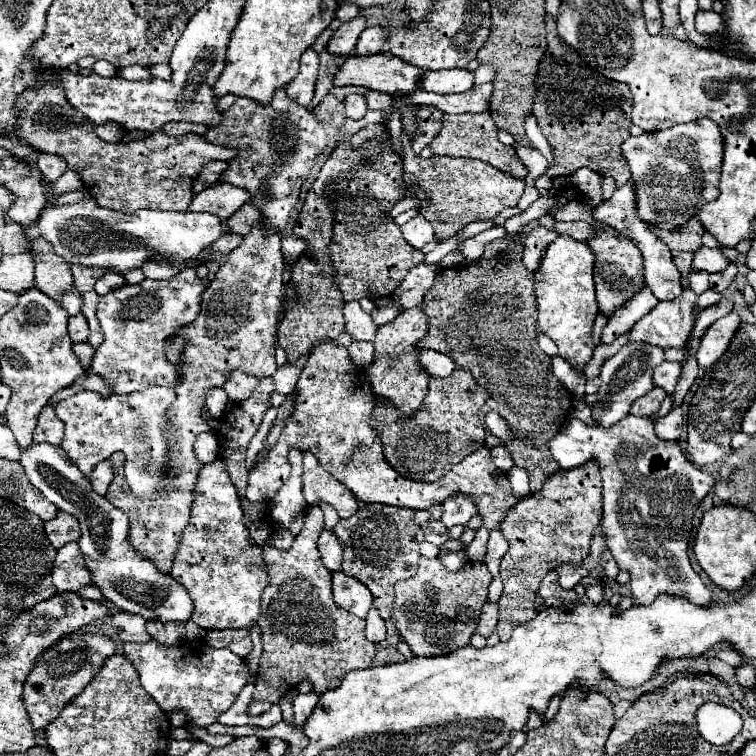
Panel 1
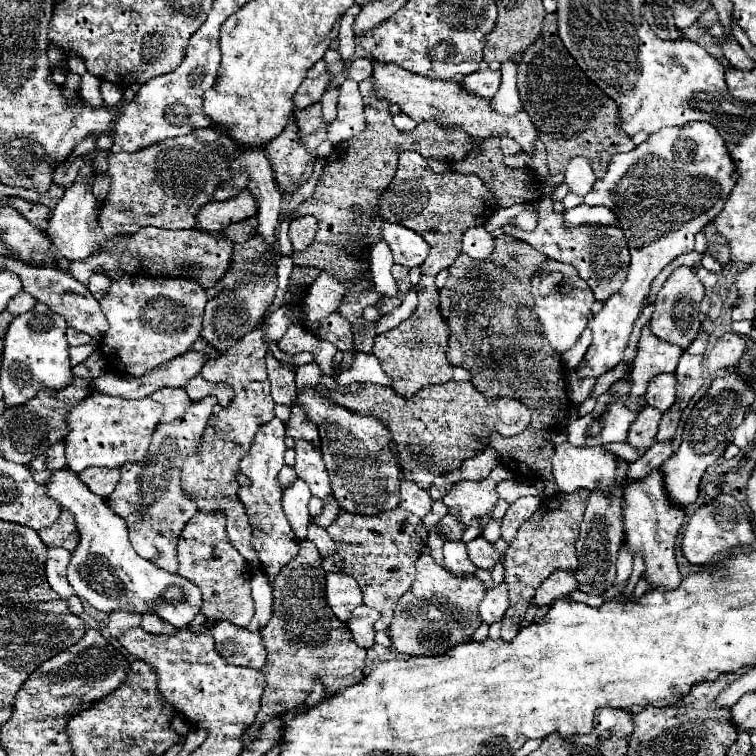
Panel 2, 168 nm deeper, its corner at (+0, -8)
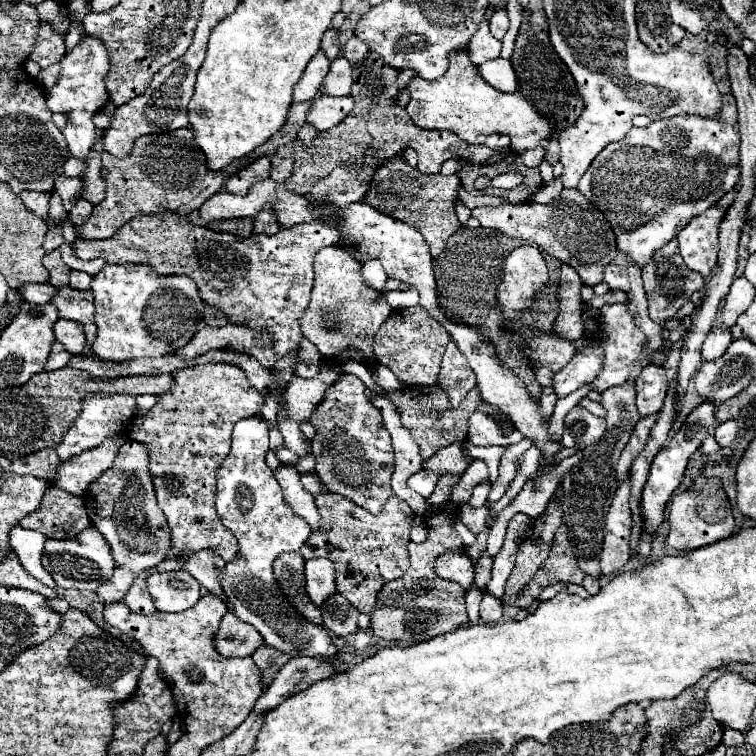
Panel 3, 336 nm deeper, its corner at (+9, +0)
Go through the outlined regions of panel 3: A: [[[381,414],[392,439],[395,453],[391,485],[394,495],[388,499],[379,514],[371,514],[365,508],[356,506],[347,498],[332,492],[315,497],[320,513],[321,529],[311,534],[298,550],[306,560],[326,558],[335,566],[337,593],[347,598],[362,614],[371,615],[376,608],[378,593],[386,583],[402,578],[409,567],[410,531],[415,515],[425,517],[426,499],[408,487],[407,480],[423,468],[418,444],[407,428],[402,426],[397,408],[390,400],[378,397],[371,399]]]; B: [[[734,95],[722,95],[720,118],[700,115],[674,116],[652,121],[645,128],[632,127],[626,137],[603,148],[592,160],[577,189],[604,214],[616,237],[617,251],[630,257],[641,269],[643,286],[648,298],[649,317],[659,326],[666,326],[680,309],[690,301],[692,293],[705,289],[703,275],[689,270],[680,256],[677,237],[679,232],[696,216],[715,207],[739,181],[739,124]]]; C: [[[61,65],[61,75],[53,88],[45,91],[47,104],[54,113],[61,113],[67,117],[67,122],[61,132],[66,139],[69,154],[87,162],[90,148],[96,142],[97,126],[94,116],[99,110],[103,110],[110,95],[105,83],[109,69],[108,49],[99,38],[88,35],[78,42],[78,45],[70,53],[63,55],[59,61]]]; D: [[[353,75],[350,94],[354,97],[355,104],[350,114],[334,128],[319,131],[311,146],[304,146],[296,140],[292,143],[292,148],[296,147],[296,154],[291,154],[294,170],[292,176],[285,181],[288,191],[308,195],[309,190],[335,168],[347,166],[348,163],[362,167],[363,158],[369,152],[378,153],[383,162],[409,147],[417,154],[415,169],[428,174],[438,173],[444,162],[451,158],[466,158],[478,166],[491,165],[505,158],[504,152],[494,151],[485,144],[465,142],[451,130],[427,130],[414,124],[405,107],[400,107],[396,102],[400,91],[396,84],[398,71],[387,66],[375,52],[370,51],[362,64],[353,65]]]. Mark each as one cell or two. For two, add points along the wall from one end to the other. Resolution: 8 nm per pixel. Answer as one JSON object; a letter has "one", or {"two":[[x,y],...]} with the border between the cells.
{"A":{"two":[[394,495],[401,497],[415,514]]},"B":{"two":[[676,238],[674,237],[667,241],[640,268]]},"C":"one","D":"one"}

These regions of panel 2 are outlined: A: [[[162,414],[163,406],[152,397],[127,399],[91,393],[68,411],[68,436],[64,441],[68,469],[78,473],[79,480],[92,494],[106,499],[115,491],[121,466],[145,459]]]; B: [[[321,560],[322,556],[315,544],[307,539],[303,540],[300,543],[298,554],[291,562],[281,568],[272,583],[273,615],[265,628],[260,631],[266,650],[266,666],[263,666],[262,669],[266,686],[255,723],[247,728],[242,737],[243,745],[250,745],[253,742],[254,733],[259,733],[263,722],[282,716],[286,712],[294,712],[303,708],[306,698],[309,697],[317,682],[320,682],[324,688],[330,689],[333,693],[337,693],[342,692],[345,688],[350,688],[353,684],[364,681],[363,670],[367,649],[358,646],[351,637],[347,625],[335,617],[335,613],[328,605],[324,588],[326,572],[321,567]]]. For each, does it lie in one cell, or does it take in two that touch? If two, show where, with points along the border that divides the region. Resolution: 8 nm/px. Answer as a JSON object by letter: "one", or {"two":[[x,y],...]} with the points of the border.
{"A":{"two":[[119,469],[117,467],[89,466],[78,473]]},"B":"one"}

